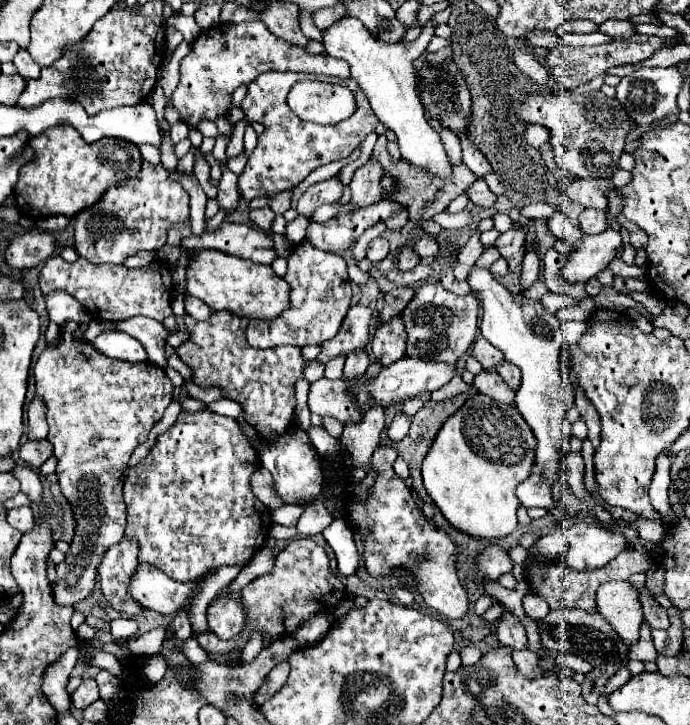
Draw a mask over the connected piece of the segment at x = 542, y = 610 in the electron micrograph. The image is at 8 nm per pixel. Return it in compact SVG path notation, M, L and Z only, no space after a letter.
M528 590L524 596L524 610L532 620L538 620L538 618L544 618L550 608L546 600L542 600L542 596L534 596L534 592Z

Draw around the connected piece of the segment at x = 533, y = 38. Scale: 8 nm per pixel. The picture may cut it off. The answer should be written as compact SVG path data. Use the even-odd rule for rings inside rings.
M530 32L528 34L530 46L542 46L542 48L556 48L560 46L560 36L554 32Z

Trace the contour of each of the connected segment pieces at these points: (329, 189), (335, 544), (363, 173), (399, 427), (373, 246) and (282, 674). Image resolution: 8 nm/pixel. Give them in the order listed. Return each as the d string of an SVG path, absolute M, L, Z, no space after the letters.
M336 174L336 176L332 176L332 178L324 180L324 182L318 182L318 184L310 186L304 192L304 196L298 200L298 208L296 210L298 210L298 214L310 216L318 206L322 206L326 202L334 204L342 196L342 190L344 190L344 186L340 182L340 176Z
M334 518L334 522L324 528L322 536L326 538L326 542L330 544L330 548L336 554L338 572L342 576L354 574L358 568L360 556L358 556L356 544L354 544L354 532L348 526L348 522L344 518Z
M368 160L364 166L360 166L350 182L350 208L368 208L372 204L378 204L382 200L382 188L380 188L380 178L382 178L382 168L378 162Z
M404 412L396 414L394 420L392 420L392 424L388 426L386 438L392 440L392 442L398 442L398 440L408 432L408 428L410 428L410 418L412 418L412 416L408 416L408 414L404 414Z
M376 238L368 244L366 258L376 264L376 262L382 262L388 256L388 252L390 252L390 242L386 238Z
M280 662L276 668L272 668L270 674L266 676L266 680L262 682L262 688L258 688L258 692L254 694L254 704L262 706L268 698L272 698L282 688L282 684L286 682L288 672L290 672L288 662Z

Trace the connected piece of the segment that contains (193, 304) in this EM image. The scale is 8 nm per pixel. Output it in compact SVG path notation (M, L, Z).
M186 296L186 314L190 314L194 320L208 320L214 314L214 310L208 304L202 304L202 300Z

